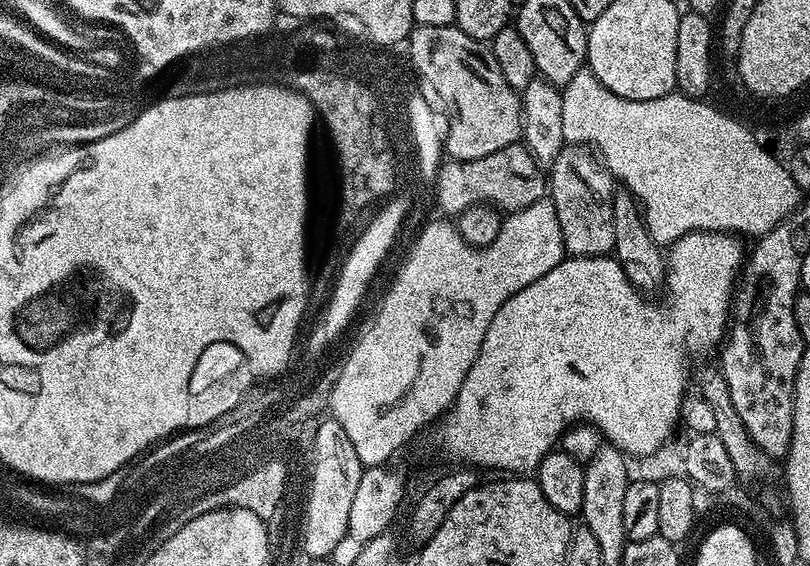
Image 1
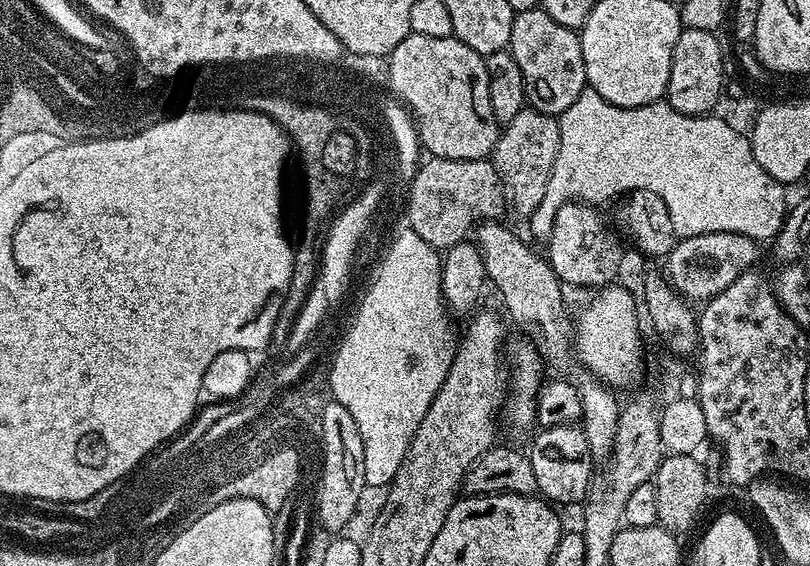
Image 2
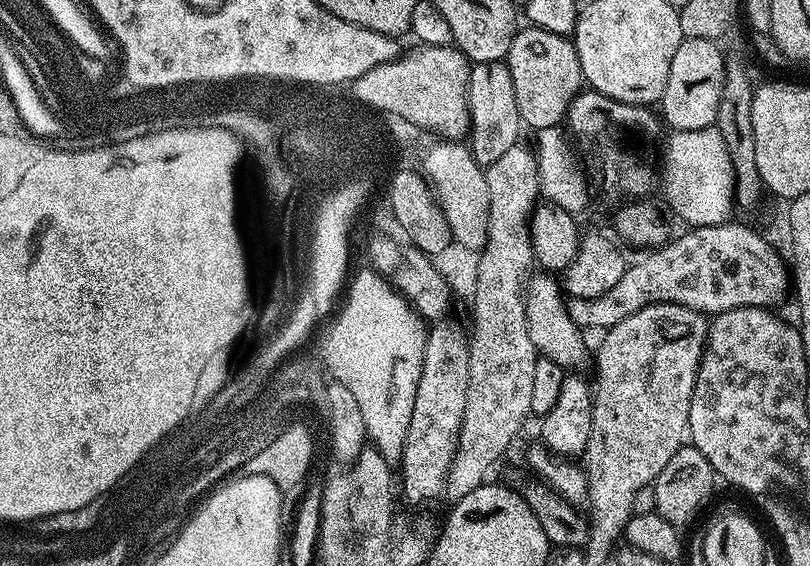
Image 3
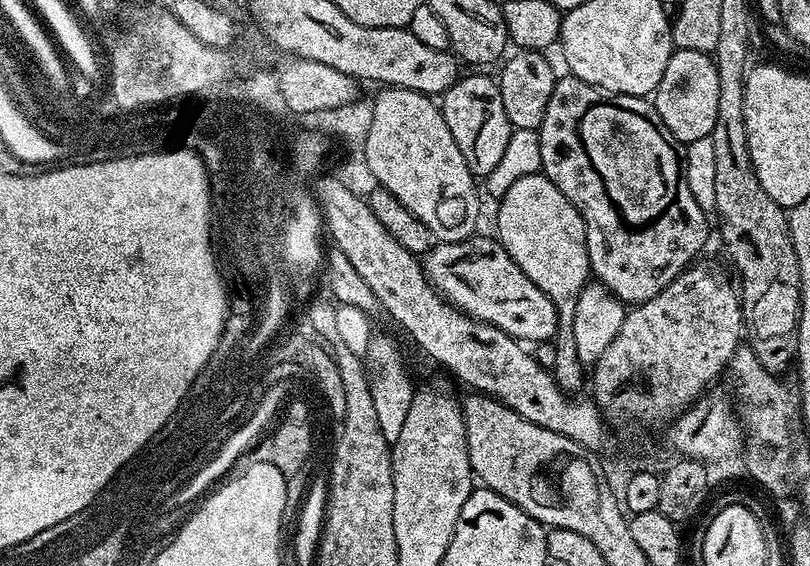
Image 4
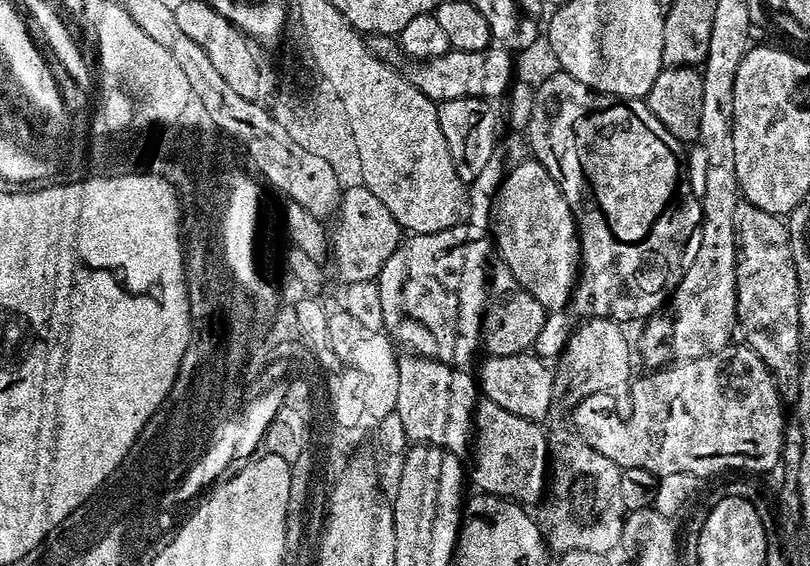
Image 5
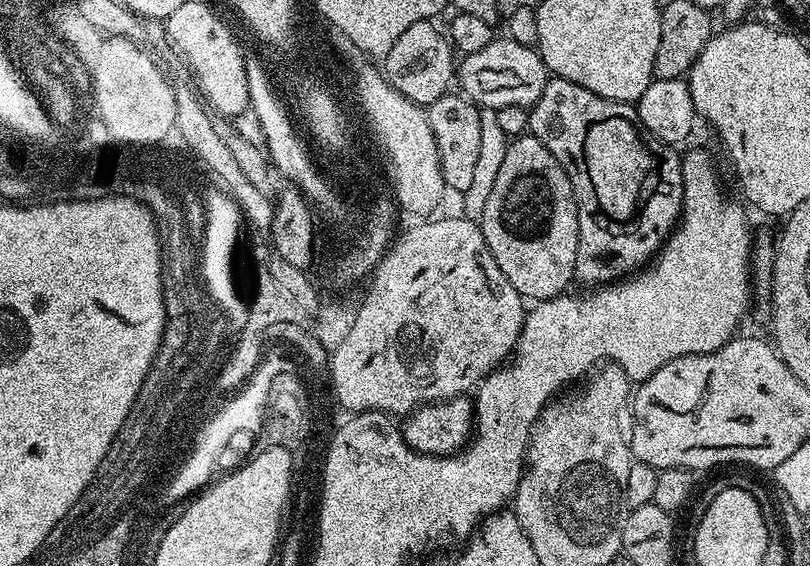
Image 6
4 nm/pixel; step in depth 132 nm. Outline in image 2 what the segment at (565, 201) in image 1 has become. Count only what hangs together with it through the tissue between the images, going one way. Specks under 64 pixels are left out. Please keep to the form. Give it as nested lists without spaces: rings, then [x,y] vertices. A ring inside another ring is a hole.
[[[575,202],[562,206],[554,218],[553,234],[546,243],[546,259],[554,274],[565,285],[599,290],[618,277],[618,266],[622,262],[625,249],[620,248],[619,238],[608,232],[599,214],[601,213],[591,204]]]

